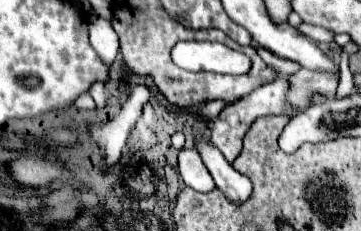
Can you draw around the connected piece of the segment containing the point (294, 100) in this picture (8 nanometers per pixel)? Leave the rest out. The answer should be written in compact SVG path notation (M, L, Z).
M297 70L289 76L289 92L287 92L287 104L295 110L305 108L313 102L313 96L323 96L327 100L335 98L337 80L333 76L321 76L321 72L309 72L309 70Z

